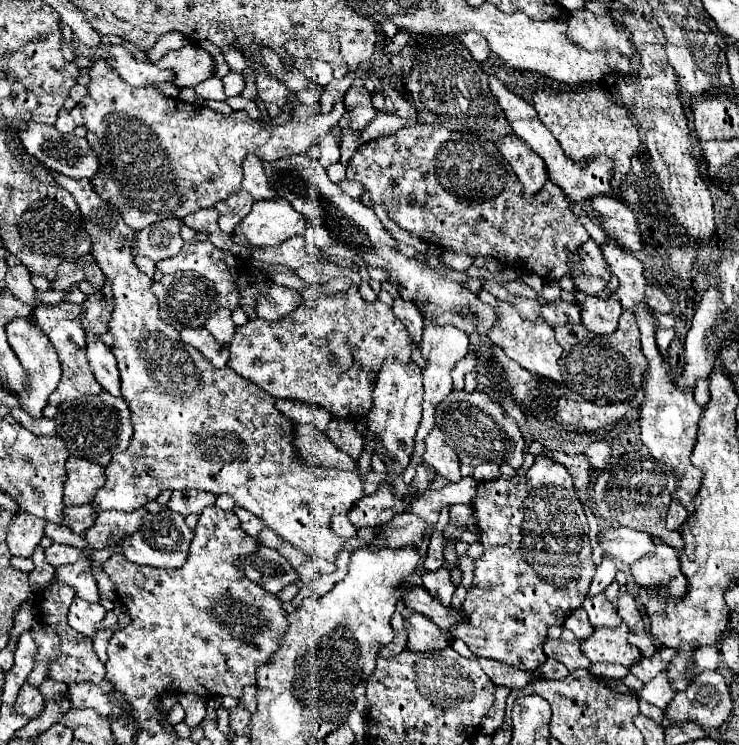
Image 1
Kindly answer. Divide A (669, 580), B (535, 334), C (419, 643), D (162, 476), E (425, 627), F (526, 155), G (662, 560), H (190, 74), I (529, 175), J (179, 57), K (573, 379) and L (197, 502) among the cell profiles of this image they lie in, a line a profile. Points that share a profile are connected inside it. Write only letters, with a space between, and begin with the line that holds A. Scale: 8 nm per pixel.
A G
B
C E
D
F I
H J
K
L

